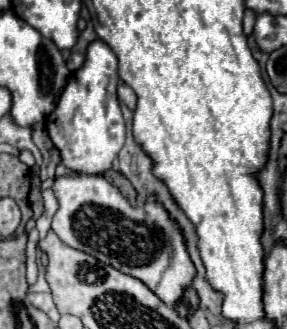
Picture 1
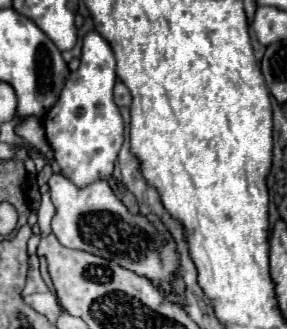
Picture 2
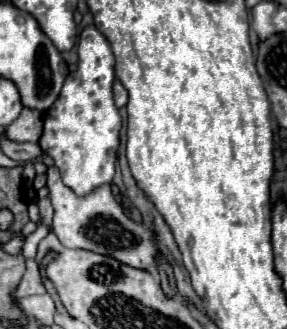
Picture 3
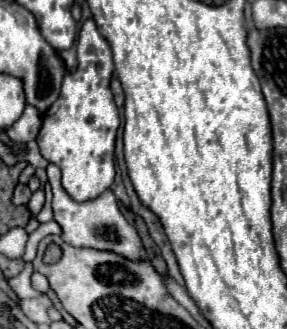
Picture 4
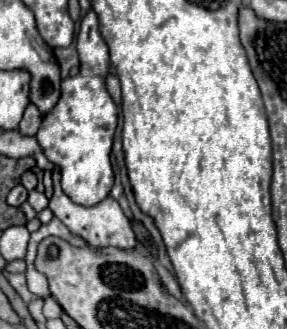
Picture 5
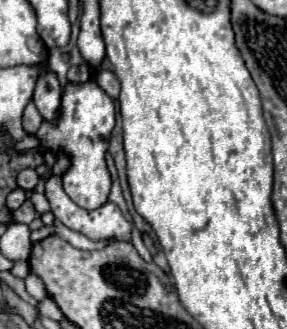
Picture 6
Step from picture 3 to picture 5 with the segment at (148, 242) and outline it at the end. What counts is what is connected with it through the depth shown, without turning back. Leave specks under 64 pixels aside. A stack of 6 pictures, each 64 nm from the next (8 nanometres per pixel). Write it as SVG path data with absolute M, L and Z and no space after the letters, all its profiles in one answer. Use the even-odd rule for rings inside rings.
M54 168L52 170L52 182L54 182L54 196L50 200L50 210L54 212L54 216L74 234L80 236L88 242L88 246L94 248L106 248L106 246L114 246L114 248L122 248L122 250L132 250L136 248L136 236L134 230L130 226L130 220L124 216L122 208L118 206L118 202L112 196L106 196L102 202L98 202L96 206L80 206L74 204L60 188L60 172Z

